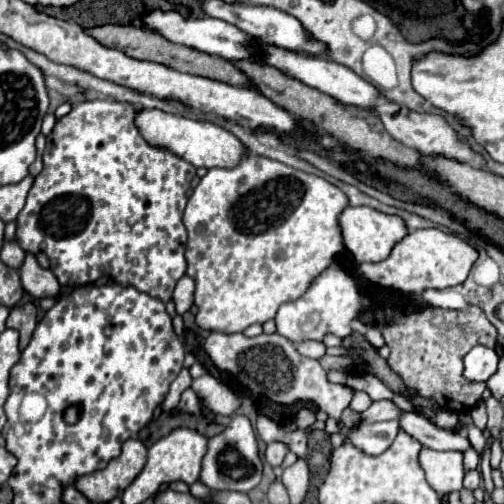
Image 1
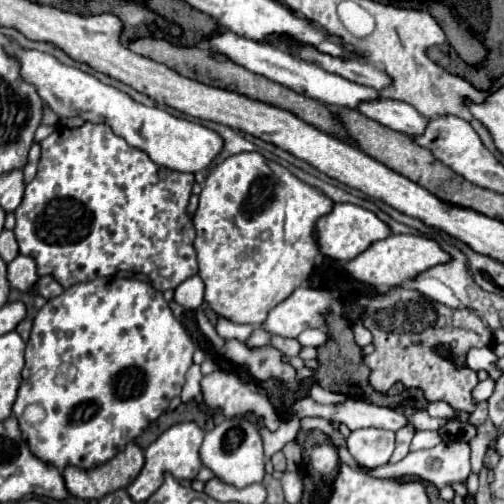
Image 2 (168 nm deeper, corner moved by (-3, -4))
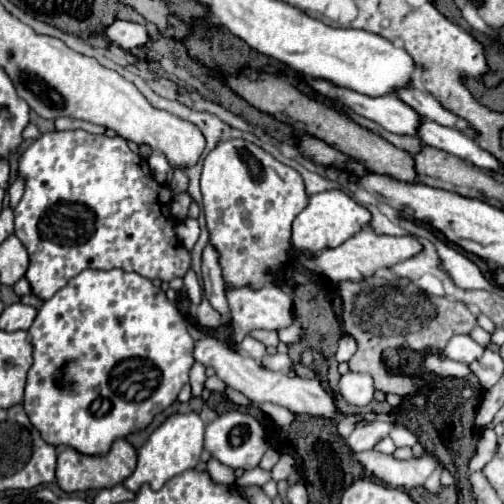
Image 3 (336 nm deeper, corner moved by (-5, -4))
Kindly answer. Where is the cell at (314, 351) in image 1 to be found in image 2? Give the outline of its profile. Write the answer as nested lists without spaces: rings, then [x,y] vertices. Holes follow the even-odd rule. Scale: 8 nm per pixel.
[[[271,336],[269,344],[271,344],[273,348],[277,348],[277,350],[281,350],[281,352],[287,354],[287,356],[297,356],[297,352],[301,350],[301,346],[299,346],[297,340],[293,340],[293,338],[283,338],[283,336]]]

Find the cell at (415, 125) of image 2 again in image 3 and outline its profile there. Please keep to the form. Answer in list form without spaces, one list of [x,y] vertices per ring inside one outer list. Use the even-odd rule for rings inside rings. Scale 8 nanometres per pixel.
[[[421,116],[421,132],[417,132],[417,138],[427,146],[445,150],[461,160],[469,160],[479,168],[503,172],[503,166],[497,162],[497,158],[479,148],[475,140],[471,140],[463,132],[457,132],[455,128],[433,124],[433,120],[425,120],[425,116]]]

